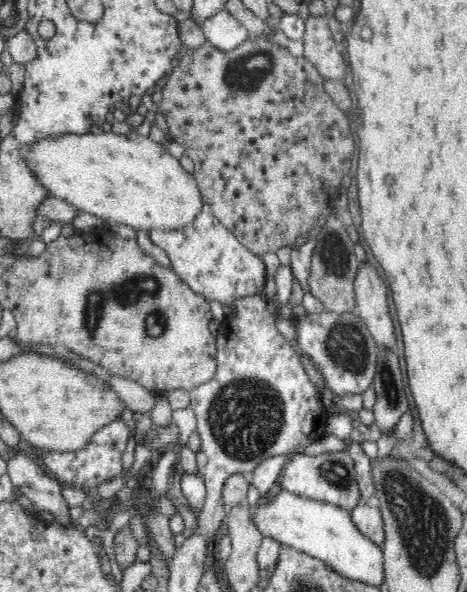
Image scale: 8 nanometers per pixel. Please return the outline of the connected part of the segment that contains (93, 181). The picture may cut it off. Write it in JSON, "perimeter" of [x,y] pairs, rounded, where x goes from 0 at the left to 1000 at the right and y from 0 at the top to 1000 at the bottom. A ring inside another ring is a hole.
{"perimeter":[[[291,221],[268,228],[221,223],[218,226],[137,228],[94,235],[49,250],[54,270],[84,309],[107,331],[148,341],[180,360],[195,360],[223,373],[278,382],[302,390],[370,389],[413,375],[430,358],[435,338],[415,296],[396,289],[383,269],[366,262],[355,247],[323,233],[298,230]]]}

